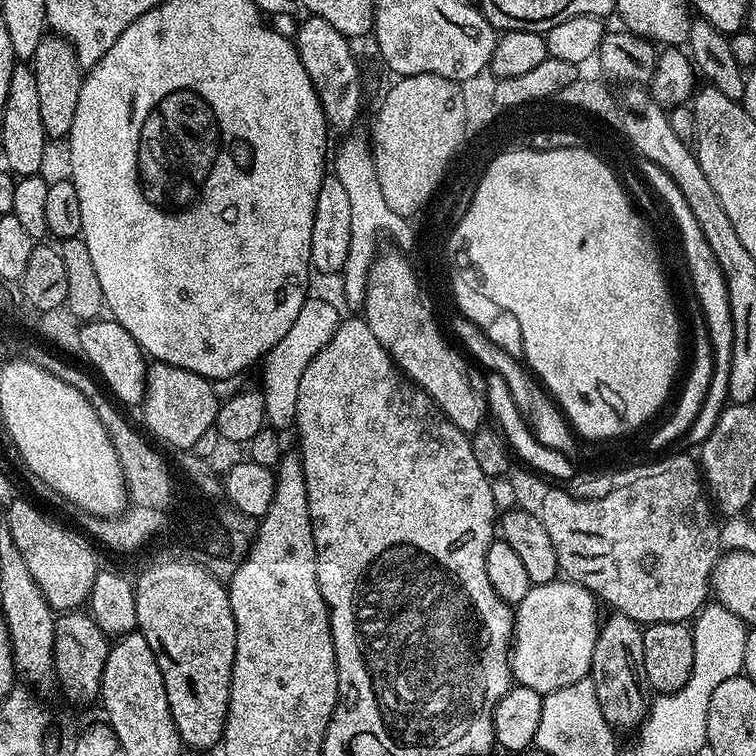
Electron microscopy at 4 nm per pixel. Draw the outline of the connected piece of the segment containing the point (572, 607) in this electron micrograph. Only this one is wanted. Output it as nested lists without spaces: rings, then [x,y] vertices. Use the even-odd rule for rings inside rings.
[[[557,578],[551,580],[548,584],[533,584],[532,589],[526,594],[526,598],[522,598],[522,602],[515,605],[514,608],[514,627],[512,629],[512,646],[510,649],[510,659],[512,662],[512,678],[513,681],[521,688],[529,688],[541,694],[547,694],[554,690],[562,690],[562,686],[570,686],[574,682],[585,679],[591,673],[592,659],[594,658],[594,642],[596,641],[596,633],[598,631],[598,616],[596,620],[596,604],[597,597],[593,596],[587,588],[583,588],[581,584],[575,584],[567,578]]]

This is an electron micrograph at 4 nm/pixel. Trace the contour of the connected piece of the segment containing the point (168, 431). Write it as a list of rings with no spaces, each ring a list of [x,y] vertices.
[[[153,363],[148,369],[148,381],[144,387],[144,424],[172,450],[192,450],[196,440],[213,431],[221,401],[216,399],[212,381],[178,366]]]

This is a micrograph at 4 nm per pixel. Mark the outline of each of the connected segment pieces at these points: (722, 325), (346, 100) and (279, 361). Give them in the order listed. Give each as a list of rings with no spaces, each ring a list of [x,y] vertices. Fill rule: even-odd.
[[[640,160],[638,166],[640,166],[641,174],[648,179],[649,186],[664,199],[664,204],[668,207],[668,212],[672,215],[677,230],[680,231],[680,244],[684,247],[684,260],[688,263],[688,276],[692,279],[692,288],[696,291],[697,302],[700,303],[698,312],[704,317],[709,344],[712,347],[713,376],[710,378],[705,400],[686,433],[686,440],[689,440],[694,446],[700,446],[714,430],[720,412],[729,403],[730,346],[734,346],[734,322],[730,322],[730,298],[726,294],[726,288],[722,288],[722,284],[726,284],[726,278],[718,276],[718,262],[714,262],[714,254],[710,254],[710,246],[706,243],[702,230],[698,227],[698,221],[694,218],[694,214],[690,214],[690,206],[686,206],[686,198],[682,198],[682,190],[678,190],[678,186],[674,186],[670,174],[666,174],[666,170],[662,170],[662,166],[649,160]]]
[[[305,15],[299,21],[294,37],[296,49],[300,52],[302,66],[306,66],[306,74],[310,74],[310,82],[316,87],[320,105],[329,125],[352,124],[360,116],[360,99],[364,96],[364,88],[360,85],[360,64],[352,53],[353,41],[344,36],[326,18]]]
[[[309,298],[304,301],[302,310],[298,310],[298,318],[294,318],[294,326],[290,326],[290,334],[286,341],[286,349],[288,348],[288,356],[276,356],[280,354],[272,354],[267,357],[266,365],[268,369],[264,372],[264,388],[262,387],[262,395],[264,398],[264,407],[269,413],[284,412],[291,409],[298,402],[298,382],[302,382],[302,374],[306,374],[306,366],[310,366],[310,362],[318,354],[318,350],[322,350],[322,346],[326,346],[326,342],[330,342],[330,338],[334,334],[334,330],[340,325],[342,313],[335,308],[328,300],[315,300]]]

